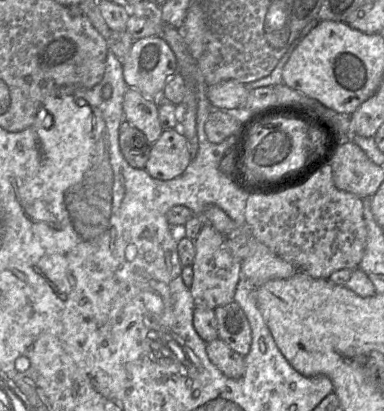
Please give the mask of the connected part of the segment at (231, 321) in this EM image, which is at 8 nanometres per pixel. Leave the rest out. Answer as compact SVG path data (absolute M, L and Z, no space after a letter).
M236 302L214 309L218 339L245 357L251 347L252 335L249 322Z

